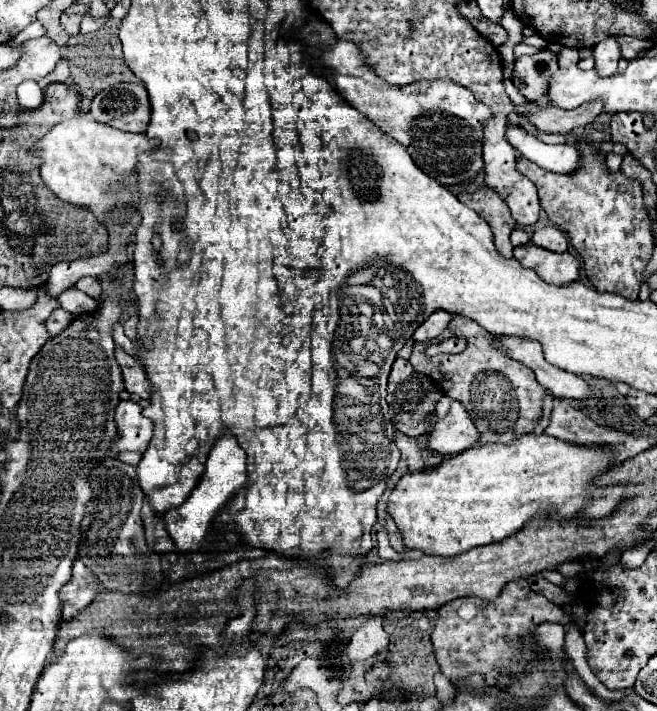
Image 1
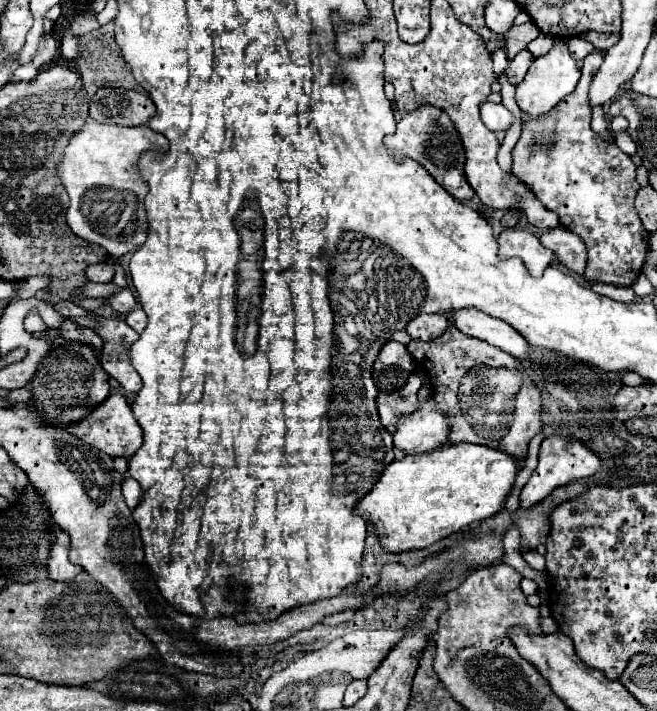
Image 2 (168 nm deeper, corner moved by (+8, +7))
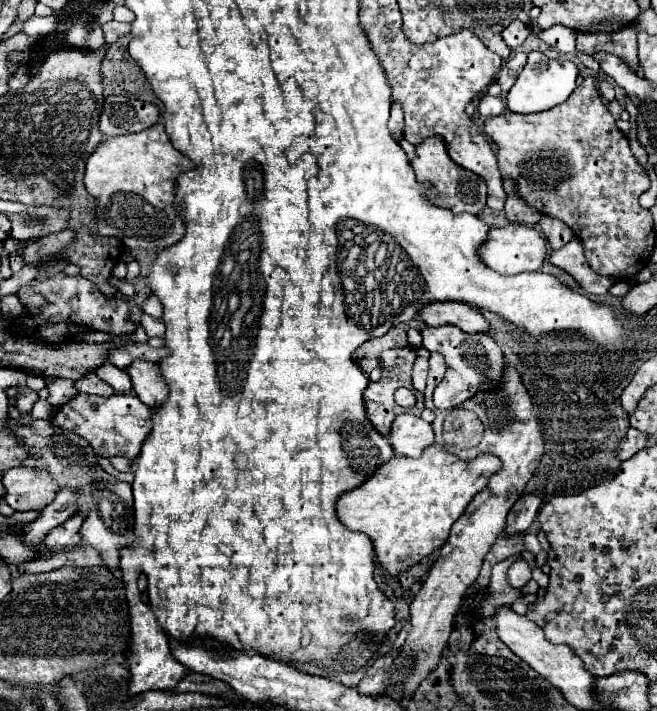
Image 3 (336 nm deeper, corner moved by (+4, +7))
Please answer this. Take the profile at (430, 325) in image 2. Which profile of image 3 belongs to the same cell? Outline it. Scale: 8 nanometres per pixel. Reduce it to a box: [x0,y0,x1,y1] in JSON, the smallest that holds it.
[421,325,505,409]

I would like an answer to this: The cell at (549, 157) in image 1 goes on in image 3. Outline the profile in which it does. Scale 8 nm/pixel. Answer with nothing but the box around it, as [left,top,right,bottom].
[477,95,505,117]

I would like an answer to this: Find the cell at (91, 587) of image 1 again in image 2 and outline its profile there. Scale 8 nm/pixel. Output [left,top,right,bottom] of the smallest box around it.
[47,531,83,581]

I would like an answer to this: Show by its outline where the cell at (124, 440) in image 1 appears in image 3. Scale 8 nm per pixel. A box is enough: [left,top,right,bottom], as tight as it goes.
[53,393,151,459]

